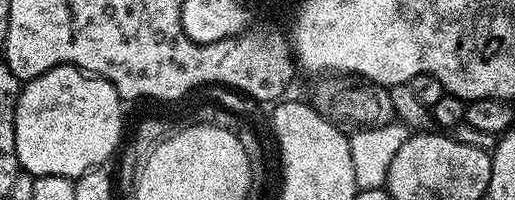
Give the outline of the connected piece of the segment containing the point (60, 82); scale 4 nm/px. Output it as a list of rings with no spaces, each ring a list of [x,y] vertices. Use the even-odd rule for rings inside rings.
[[[59,66],[33,82],[23,83],[16,102],[16,155],[21,167],[33,176],[49,174],[73,180],[87,170],[103,167],[104,161],[120,146],[120,133],[124,130],[124,114],[120,106],[120,94],[108,81],[95,74],[85,74],[77,66]]]

